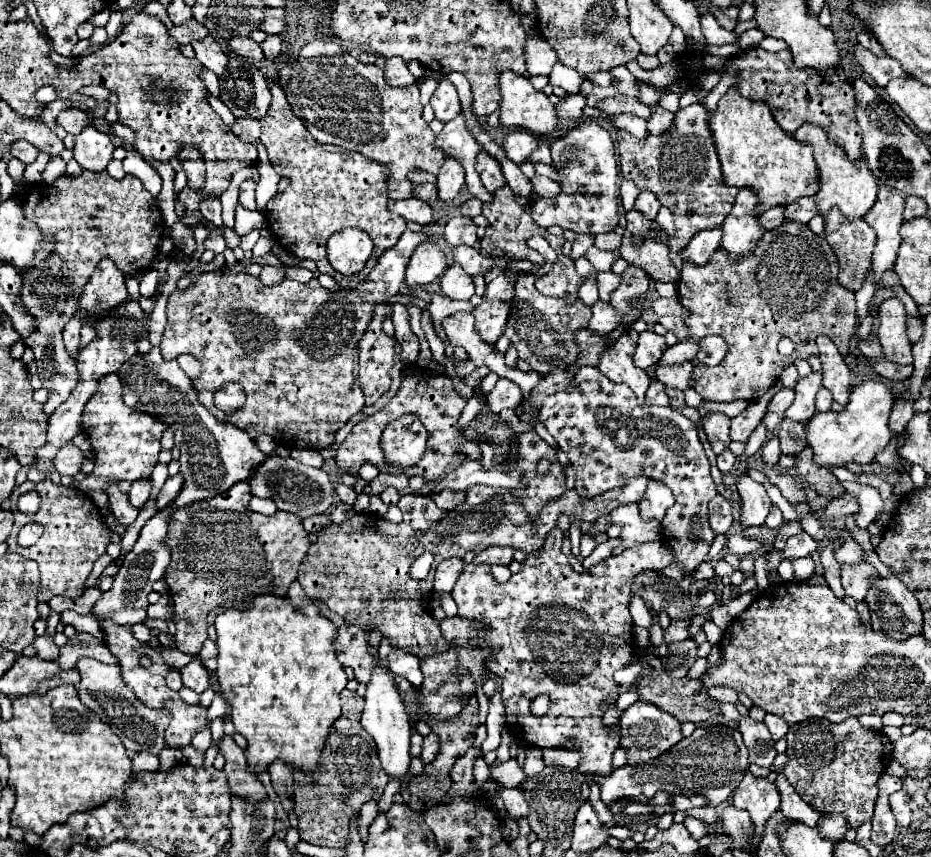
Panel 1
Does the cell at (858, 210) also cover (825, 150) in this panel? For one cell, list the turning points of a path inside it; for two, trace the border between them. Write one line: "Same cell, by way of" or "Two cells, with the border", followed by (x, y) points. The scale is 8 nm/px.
Same cell, by way of (841, 180)

